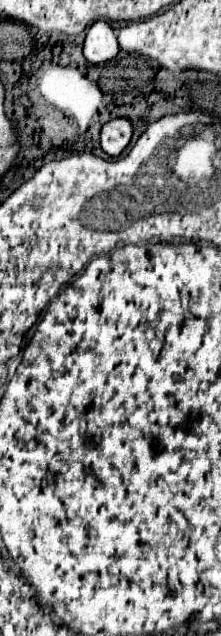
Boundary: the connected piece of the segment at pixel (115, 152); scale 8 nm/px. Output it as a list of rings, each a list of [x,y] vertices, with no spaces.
[[[115,118],[107,122],[101,130],[101,148],[105,154],[117,158],[129,144],[131,140],[133,126],[127,118]]]

